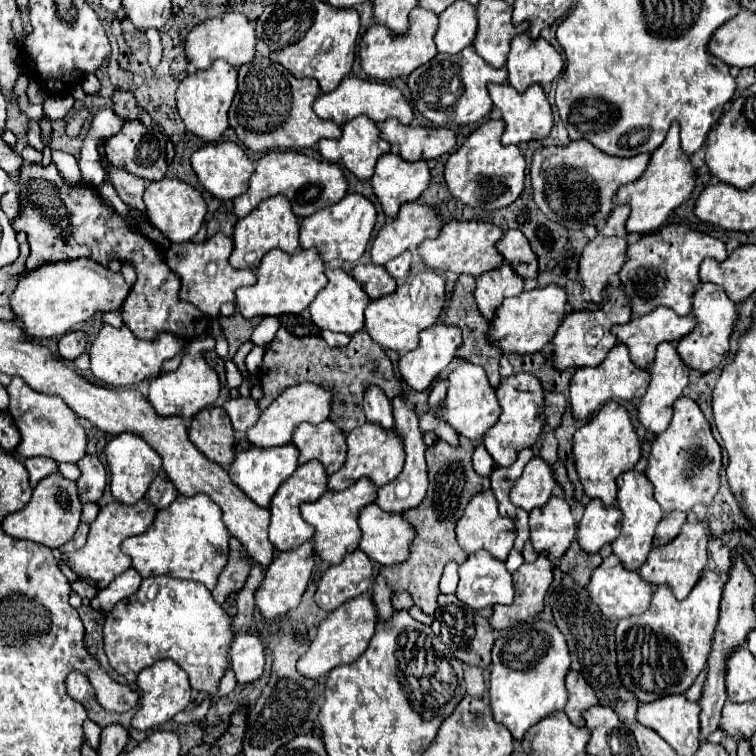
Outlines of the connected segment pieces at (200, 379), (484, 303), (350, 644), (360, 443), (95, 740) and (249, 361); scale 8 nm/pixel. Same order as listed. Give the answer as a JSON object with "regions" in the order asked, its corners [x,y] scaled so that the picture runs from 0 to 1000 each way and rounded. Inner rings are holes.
{"regions":[[[[280,443],[246,454],[238,485],[228,493],[212,493],[206,501],[201,501],[196,530],[201,533],[201,538],[206,541],[206,546],[212,552],[246,552],[246,554],[251,554],[257,546],[267,544],[270,538],[280,538],[286,533],[288,520],[291,520],[288,493],[270,475],[270,467],[280,464],[283,456],[286,456],[286,448]]],[[[667,348],[659,356],[651,356],[635,366],[630,366],[630,401],[632,409],[643,422],[653,419],[656,406],[669,396],[669,393],[683,393],[690,388],[693,372],[672,348]]],[[[476,787],[474,792],[463,792],[460,798],[450,800],[444,808],[439,808],[418,832],[418,843],[410,851],[410,858],[405,861],[402,869],[394,874],[394,888],[397,893],[421,901],[431,890],[437,890],[447,880],[460,880],[468,877],[487,856],[487,848],[495,840],[495,827],[497,827],[500,811],[495,803],[495,795],[489,787]]],[[[481,560],[479,565],[471,565],[468,570],[460,573],[458,578],[460,599],[458,599],[458,612],[434,631],[434,649],[455,649],[466,639],[471,639],[476,631],[489,634],[497,644],[511,642],[526,631],[534,615],[534,591],[532,583],[526,581],[524,570],[508,570],[505,565],[495,560]]],[[[114,951],[114,954],[111,954],[111,975],[114,975],[114,980],[116,980],[124,991],[130,991],[132,970],[135,970],[135,962],[132,962],[132,959],[122,956],[119,951]]],[[[336,459],[328,470],[325,470],[325,488],[339,496],[344,491],[344,483],[347,483],[347,470],[349,470],[349,459]]]]}

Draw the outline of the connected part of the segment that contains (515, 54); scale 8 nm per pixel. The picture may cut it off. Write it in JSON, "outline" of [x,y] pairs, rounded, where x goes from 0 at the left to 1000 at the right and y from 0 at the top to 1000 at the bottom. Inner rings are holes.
{"outline":[[[698,44],[677,52],[677,62],[669,81],[672,110],[693,123],[701,112],[722,115],[728,112],[746,91],[743,73],[717,49],[704,54]]]}

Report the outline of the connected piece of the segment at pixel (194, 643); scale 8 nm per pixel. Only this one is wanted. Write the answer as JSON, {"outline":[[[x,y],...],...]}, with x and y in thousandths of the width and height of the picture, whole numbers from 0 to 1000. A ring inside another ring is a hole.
{"outline":[[[196,763],[188,769],[185,779],[151,800],[151,806],[140,813],[138,821],[138,864],[148,880],[148,885],[159,893],[169,888],[183,890],[190,882],[204,880],[214,872],[228,872],[235,882],[249,890],[251,906],[262,914],[272,914],[283,919],[288,914],[288,901],[296,893],[302,880],[302,856],[307,851],[304,835],[307,816],[280,792],[280,784],[259,769],[241,769],[230,763]]]}

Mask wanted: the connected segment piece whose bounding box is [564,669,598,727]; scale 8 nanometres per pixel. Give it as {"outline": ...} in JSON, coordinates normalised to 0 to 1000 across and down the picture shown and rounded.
{"outline":[[[757,885],[749,893],[749,911],[751,911],[751,930],[746,943],[762,962],[772,962],[770,940],[775,940],[783,933],[791,933],[791,922],[783,914],[783,909],[775,903],[775,898]]]}

